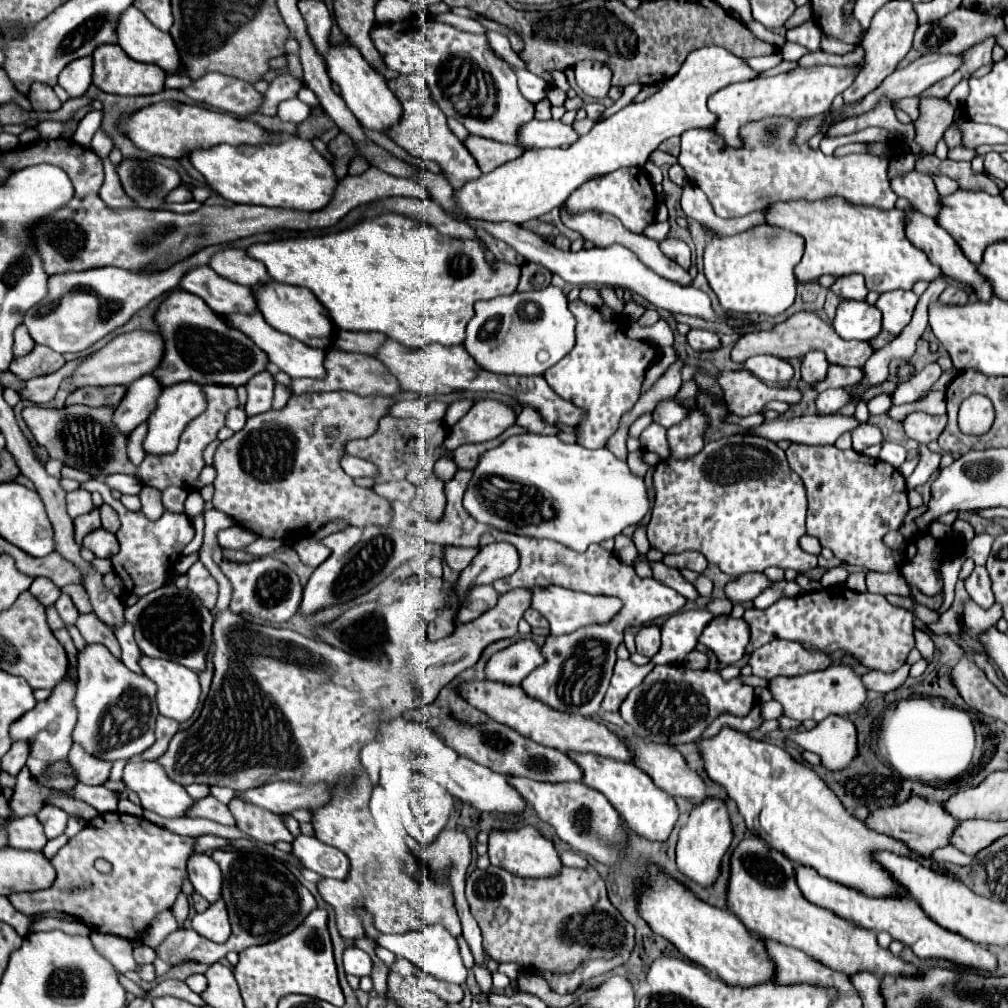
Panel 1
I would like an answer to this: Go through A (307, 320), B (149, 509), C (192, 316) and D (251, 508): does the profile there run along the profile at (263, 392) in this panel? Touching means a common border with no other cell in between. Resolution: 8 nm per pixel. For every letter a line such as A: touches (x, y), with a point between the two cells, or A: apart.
A: apart
B: apart
C: touches (254, 375)
D: touches (259, 413)

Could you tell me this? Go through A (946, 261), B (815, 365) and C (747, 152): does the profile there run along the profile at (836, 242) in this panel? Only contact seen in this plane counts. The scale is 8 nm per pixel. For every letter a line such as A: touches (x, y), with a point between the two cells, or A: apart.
A: touches (919, 247)
B: apart
C: touches (831, 198)

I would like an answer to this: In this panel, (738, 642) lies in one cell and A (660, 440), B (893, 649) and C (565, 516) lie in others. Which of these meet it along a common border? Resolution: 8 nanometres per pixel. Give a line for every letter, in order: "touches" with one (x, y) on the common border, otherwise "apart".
A: apart
B: touches (750, 633)
C: apart

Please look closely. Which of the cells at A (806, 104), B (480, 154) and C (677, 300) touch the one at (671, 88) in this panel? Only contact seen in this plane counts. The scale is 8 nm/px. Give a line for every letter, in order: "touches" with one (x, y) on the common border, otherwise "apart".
A: touches (718, 91)
B: touches (503, 163)
C: touches (494, 222)

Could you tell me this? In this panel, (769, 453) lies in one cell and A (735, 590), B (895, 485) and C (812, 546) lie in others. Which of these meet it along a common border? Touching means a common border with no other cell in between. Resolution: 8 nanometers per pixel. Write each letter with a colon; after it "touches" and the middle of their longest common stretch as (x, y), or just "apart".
A: touches (746, 573)
B: touches (803, 487)
C: touches (803, 548)

